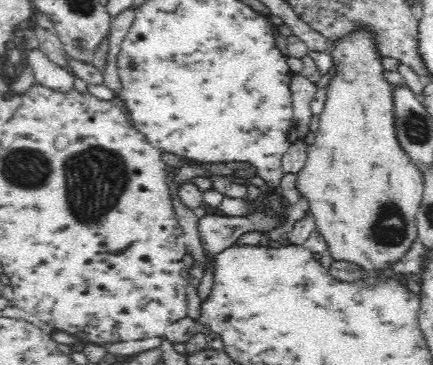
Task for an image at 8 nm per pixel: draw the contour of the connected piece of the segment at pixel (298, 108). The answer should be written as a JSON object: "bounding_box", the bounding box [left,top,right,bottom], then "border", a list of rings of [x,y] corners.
{"bounding_box":[289,74,316,139],"border":[[[291,74],[289,88],[292,97],[292,117],[296,122],[294,139],[301,139],[310,132],[309,123],[312,117],[310,102],[315,98],[316,84],[300,74]]]}

